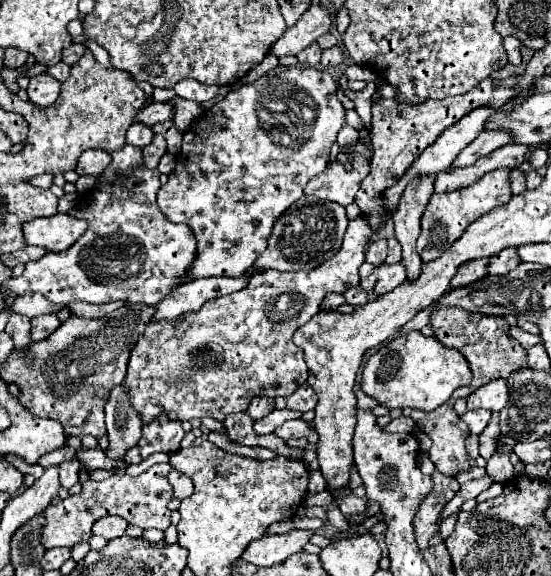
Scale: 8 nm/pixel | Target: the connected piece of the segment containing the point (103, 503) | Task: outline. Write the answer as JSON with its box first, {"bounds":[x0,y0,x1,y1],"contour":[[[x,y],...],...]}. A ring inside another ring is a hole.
{"bounds":[42,463,174,549],"contour":[[[156,463],[138,477],[110,475],[104,481],[84,481],[82,491],[78,495],[68,495],[58,505],[48,505],[44,509],[46,525],[42,529],[42,545],[46,549],[52,549],[74,547],[76,543],[88,541],[92,537],[92,525],[106,515],[120,515],[140,529],[156,527],[164,531],[170,525],[168,503],[174,497],[172,485],[168,483],[170,469],[172,467],[168,463]]]}

